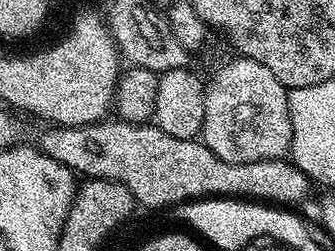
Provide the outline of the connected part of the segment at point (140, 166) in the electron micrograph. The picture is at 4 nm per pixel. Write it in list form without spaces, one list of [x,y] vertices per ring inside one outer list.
[[[104,118],[95,124],[82,124],[72,128],[47,126],[44,129],[37,140],[37,147],[45,155],[61,162],[80,177],[112,180],[125,186],[136,205],[142,207],[144,204],[147,208],[166,210],[176,204],[185,204],[204,198],[250,198],[255,202],[274,202],[279,206],[295,206],[291,204],[307,196],[307,187],[309,187],[307,175],[286,159],[230,164],[217,158],[217,154],[213,154],[213,150],[206,148],[198,139],[173,138],[173,134],[165,134],[151,122],[132,124],[130,120]]]

